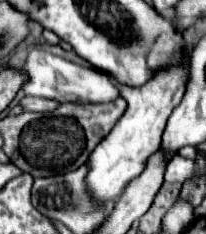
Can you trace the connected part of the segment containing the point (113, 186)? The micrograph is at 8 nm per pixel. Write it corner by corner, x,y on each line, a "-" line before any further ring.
181,62
181,64
167,66
163,70
157,70
153,74
153,80
147,80
147,84
139,88
119,84
107,72
103,74
115,84
115,88
119,88
119,94
127,100
127,110
117,120
115,128
105,136
105,140
89,156
91,170
87,174
87,188
99,202
113,202
125,190
125,186
143,172
149,154
153,154
161,146
161,136
163,136
167,118
171,116
173,108
181,102
185,94
189,64

